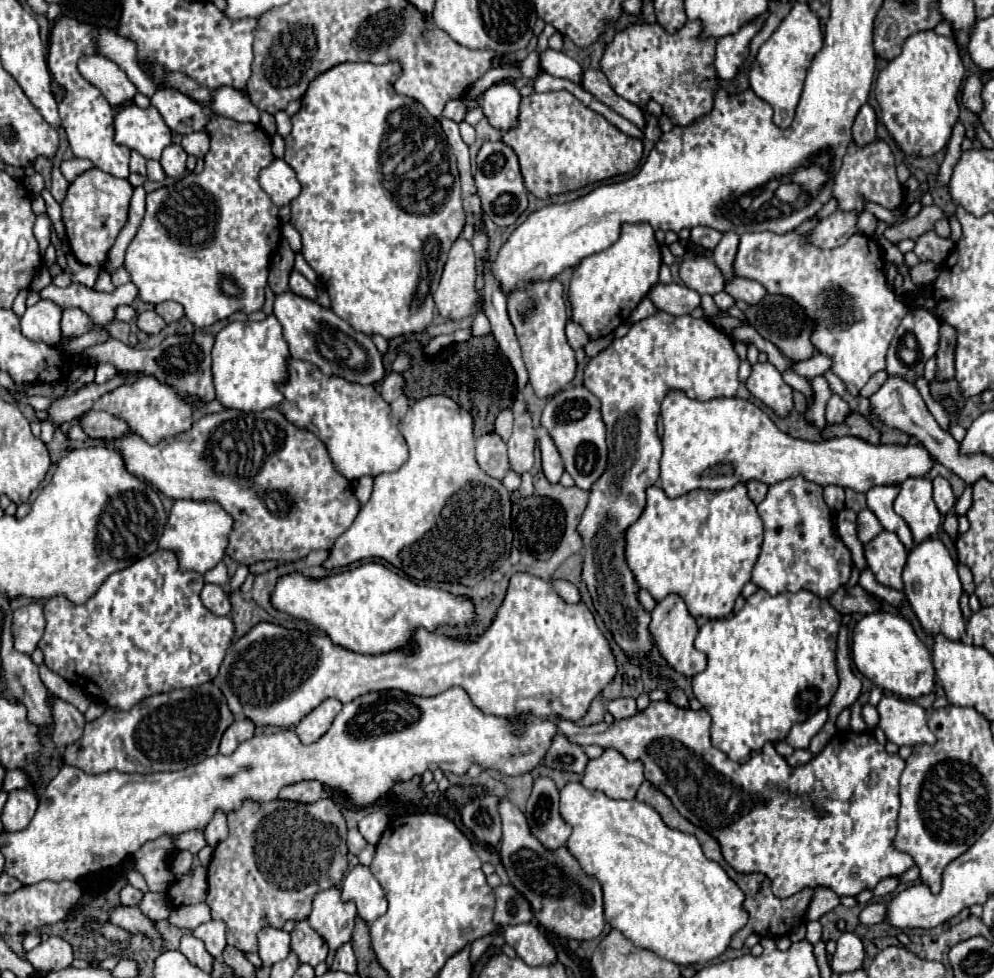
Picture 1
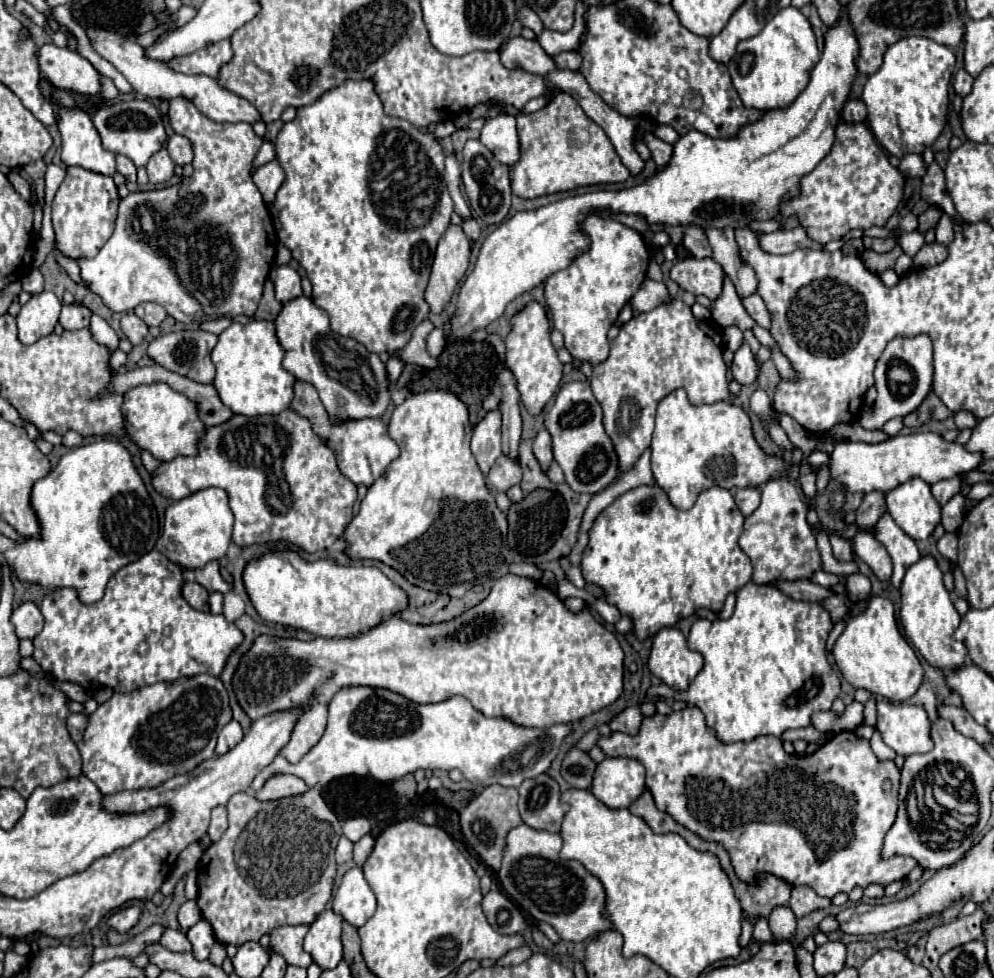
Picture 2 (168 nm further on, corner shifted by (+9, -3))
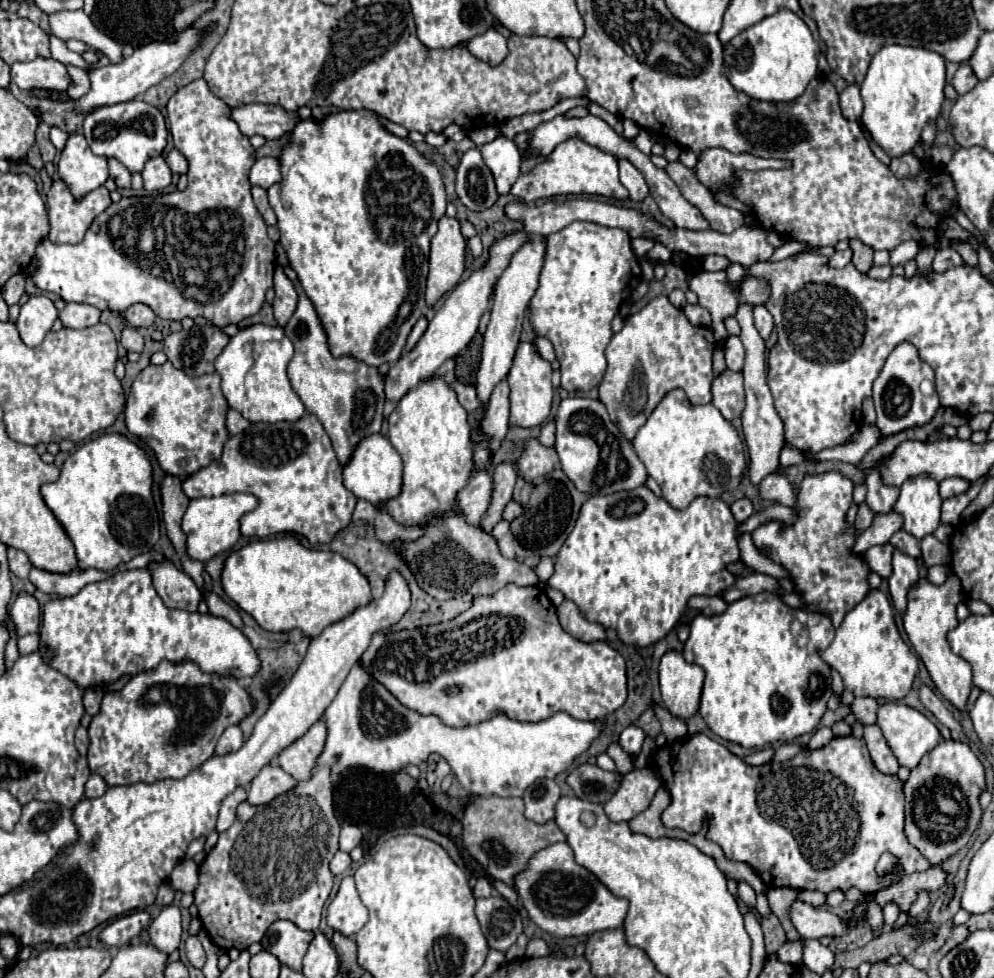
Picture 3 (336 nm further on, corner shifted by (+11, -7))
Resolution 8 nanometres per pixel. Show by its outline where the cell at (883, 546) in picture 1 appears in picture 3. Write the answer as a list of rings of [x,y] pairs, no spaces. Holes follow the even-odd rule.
[[[882,544],[882,546],[872,546],[864,552],[866,562],[870,564],[870,570],[880,574],[884,580],[892,574],[892,544]]]

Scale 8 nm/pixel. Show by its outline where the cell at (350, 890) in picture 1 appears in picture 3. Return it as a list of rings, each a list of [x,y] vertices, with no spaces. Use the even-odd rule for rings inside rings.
[[[352,876],[342,880],[338,894],[328,906],[326,922],[332,930],[344,936],[354,936],[368,922],[368,908],[362,904]]]

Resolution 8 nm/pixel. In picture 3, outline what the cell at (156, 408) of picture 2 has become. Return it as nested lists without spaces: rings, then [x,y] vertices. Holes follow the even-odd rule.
[[[164,362],[162,366],[152,366],[152,364],[146,366],[136,376],[124,408],[126,426],[130,434],[144,440],[152,448],[164,472],[178,478],[188,478],[196,474],[196,470],[210,466],[214,460],[220,460],[224,442],[230,436],[226,430],[226,418],[224,418],[226,412],[228,412],[228,402],[220,392],[220,374],[212,372],[212,374],[202,374],[192,378],[182,370],[176,370],[170,362]]]

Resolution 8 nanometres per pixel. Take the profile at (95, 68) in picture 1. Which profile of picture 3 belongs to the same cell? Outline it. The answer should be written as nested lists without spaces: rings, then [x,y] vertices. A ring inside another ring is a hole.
[[[36,58],[32,62],[14,62],[10,66],[10,80],[20,90],[44,88],[64,92],[70,84],[66,66],[52,58]]]

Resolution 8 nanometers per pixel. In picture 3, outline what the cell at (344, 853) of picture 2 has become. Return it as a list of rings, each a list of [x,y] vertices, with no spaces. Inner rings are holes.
[[[338,850],[338,852],[334,854],[334,858],[330,860],[330,872],[332,872],[334,876],[336,876],[336,874],[342,874],[350,864],[352,864],[350,856],[348,856],[346,852],[340,852],[340,850]]]

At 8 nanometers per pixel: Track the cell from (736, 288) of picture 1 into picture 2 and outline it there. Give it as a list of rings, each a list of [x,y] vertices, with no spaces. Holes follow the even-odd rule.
[[[750,294],[750,296],[746,296],[746,298],[742,300],[742,304],[744,304],[746,312],[748,312],[760,326],[770,328],[770,314],[768,314],[768,310],[766,310],[764,300],[762,300],[758,294]]]

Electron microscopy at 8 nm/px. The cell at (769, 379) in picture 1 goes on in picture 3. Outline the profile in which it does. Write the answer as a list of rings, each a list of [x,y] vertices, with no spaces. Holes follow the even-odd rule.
[[[728,336],[724,344],[724,354],[726,354],[726,366],[734,372],[742,370],[744,366],[744,346],[738,336]]]

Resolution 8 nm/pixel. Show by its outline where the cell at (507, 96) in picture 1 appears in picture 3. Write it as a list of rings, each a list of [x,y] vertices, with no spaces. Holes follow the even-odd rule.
[[[498,136],[494,142],[480,146],[484,164],[490,168],[494,182],[496,182],[496,192],[498,194],[508,194],[516,178],[520,176],[520,162],[522,156],[516,148],[516,144],[504,136]]]

